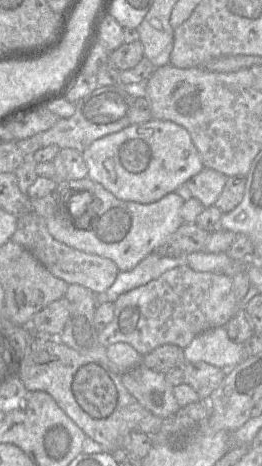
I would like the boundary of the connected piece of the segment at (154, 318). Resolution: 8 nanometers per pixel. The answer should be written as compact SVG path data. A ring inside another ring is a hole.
M188 265L176 266L157 279L121 294L114 302L112 321L98 333L98 339L105 347L118 342L127 343L141 356L165 344L177 345L184 349L203 331L224 327L239 307L240 304L232 291L232 278L227 274L198 272Z

